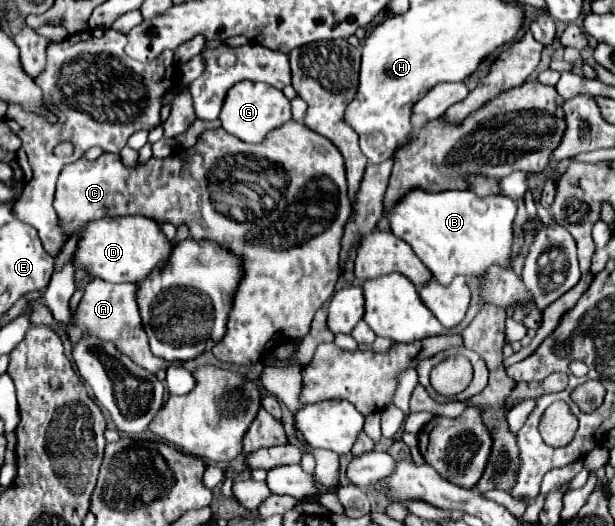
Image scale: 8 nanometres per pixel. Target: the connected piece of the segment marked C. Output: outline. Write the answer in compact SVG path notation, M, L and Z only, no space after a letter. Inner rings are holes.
M291 120L283 128L271 132L271 140L267 140L267 144L245 144L241 140L235 140L235 136L223 132L223 128L207 130L201 134L199 142L193 148L179 148L161 160L151 158L147 164L139 164L135 174L133 170L123 168L119 154L103 154L95 162L81 158L75 164L63 168L59 174L55 210L59 216L63 216L63 220L71 220L67 236L91 220L138 214L149 216L158 224L181 226L187 222L195 240L209 238L231 248L231 252L239 252L239 256L243 256L243 268L247 268L247 276L243 276L243 284L239 284L239 292L235 292L235 306L227 322L227 336L215 344L213 354L221 362L251 365L277 348L279 338L303 338L309 332L315 312L331 298L337 278L341 276L339 252L343 230L351 214L351 202L347 196L345 164L341 152L321 134ZM241 182L255 182L255 186L259 186L259 182L269 182L269 186L263 184L265 192L259 192L261 196L253 200L253 194L247 194L253 186L233 186ZM219 190L223 190L221 196L225 196L223 208L213 198L213 194ZM239 210L245 216L233 218L231 214L237 214Z

